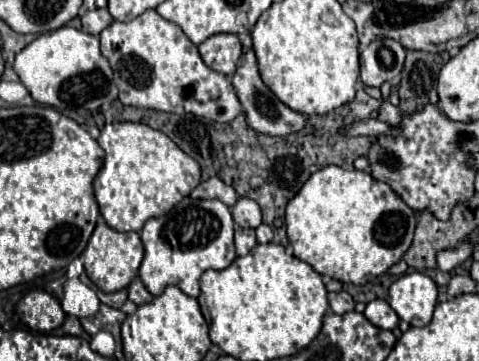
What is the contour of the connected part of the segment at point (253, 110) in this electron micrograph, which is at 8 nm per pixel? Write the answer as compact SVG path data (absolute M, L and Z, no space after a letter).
M249 50L245 54L245 64L237 68L235 76L233 76L233 88L235 88L235 94L243 106L243 112L245 112L245 118L247 118L247 124L259 132L259 134L267 134L267 136L287 136L287 134L293 134L293 132L299 132L305 128L307 124L307 116L291 110L289 106L285 106L261 80L259 72L257 72L257 62L255 62L255 54L253 50Z

